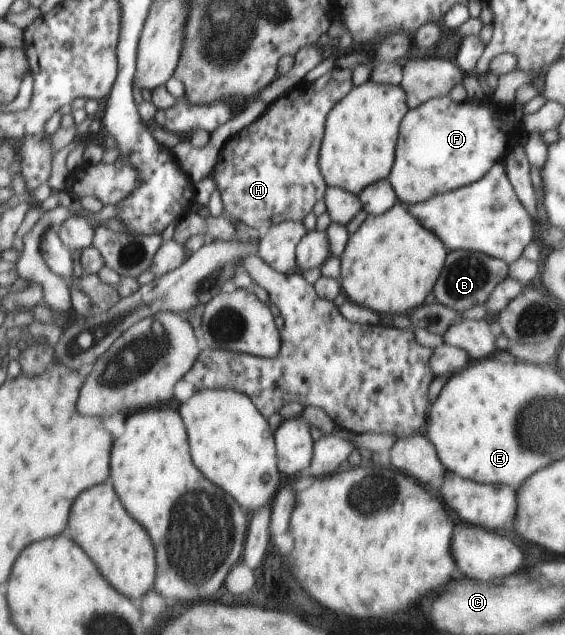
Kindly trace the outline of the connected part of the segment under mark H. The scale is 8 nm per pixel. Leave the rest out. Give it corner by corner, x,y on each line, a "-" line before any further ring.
335,67
312,82
300,80
282,96
273,100
250,124
222,144
214,170
214,180
222,203
222,215
244,222
264,236
271,226
284,221
300,222
312,206
323,200
323,175
318,172
318,146
321,144
324,120
328,111
350,90
350,70

